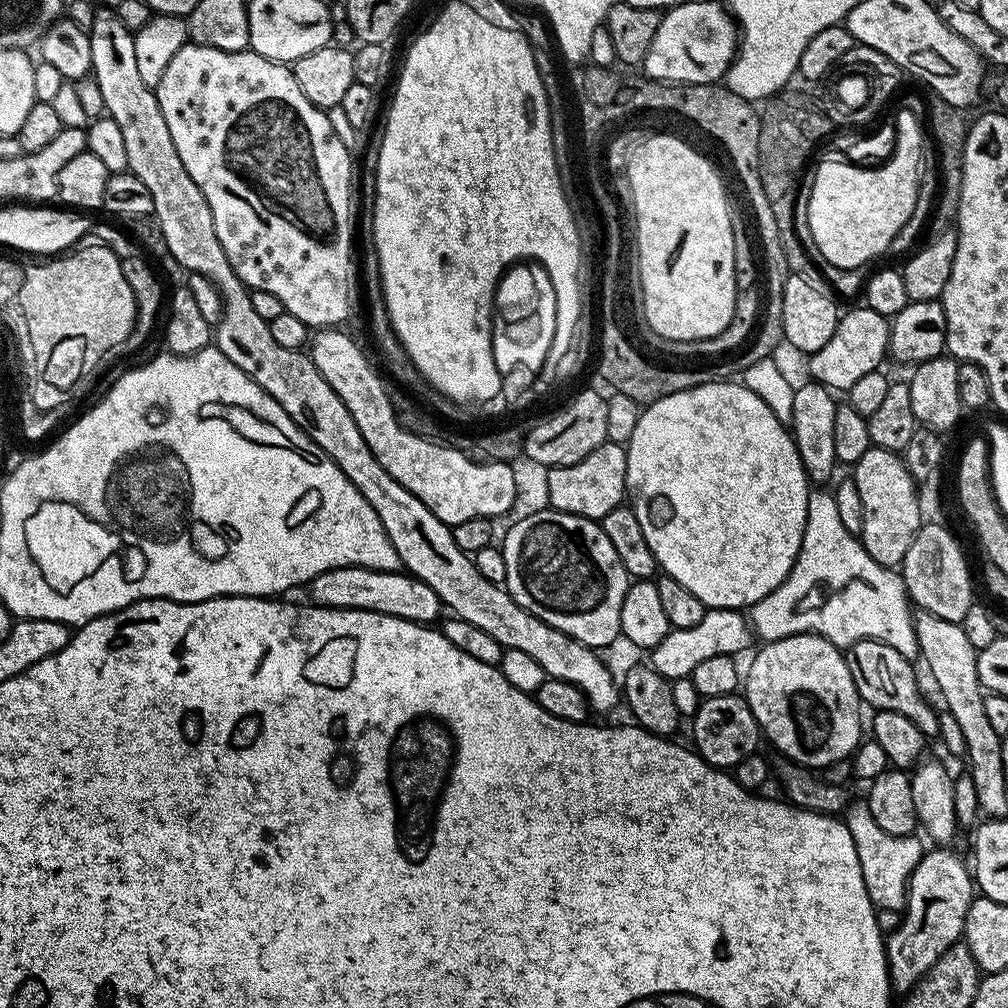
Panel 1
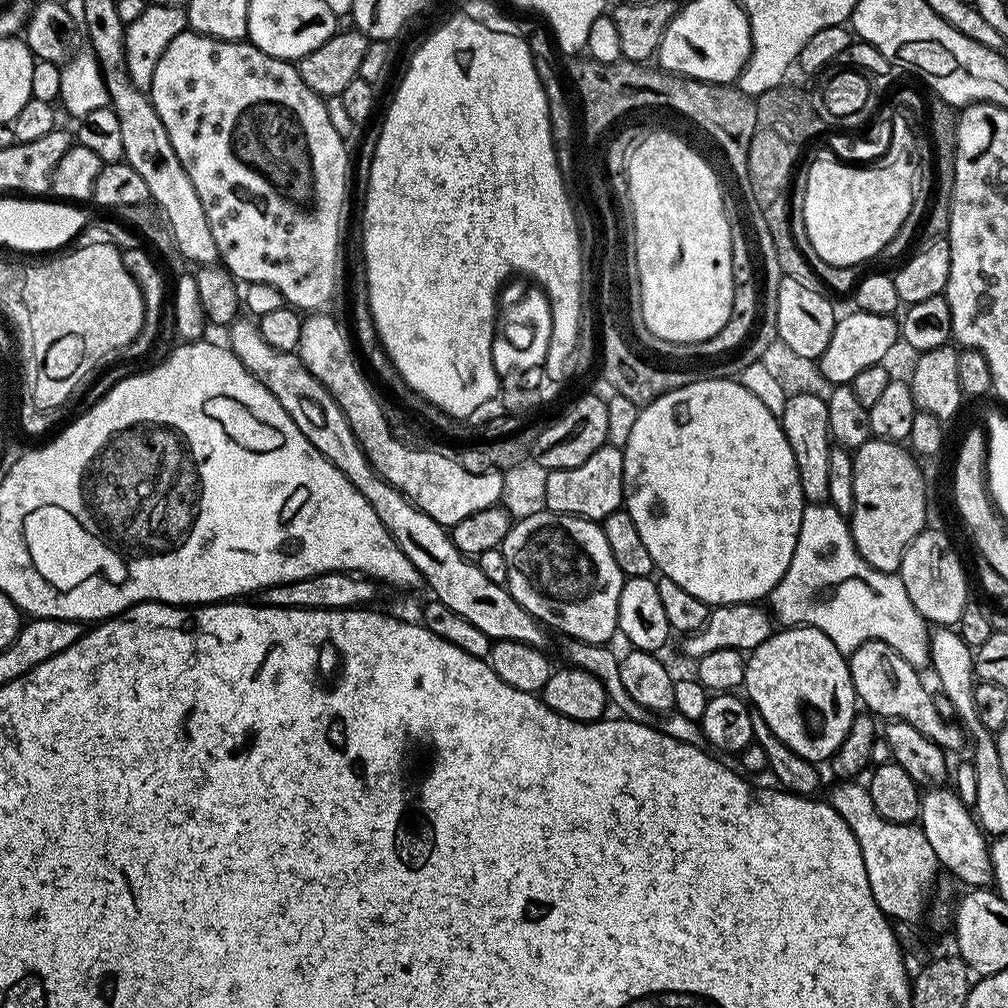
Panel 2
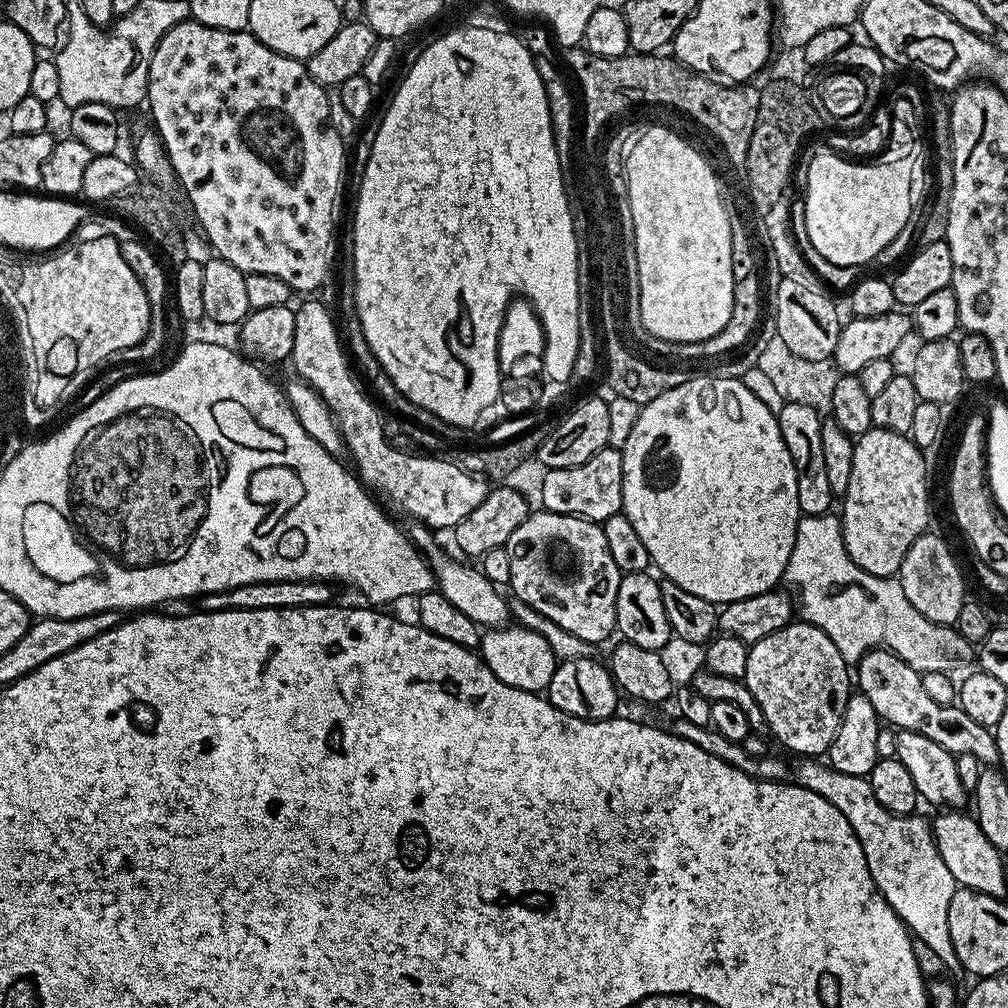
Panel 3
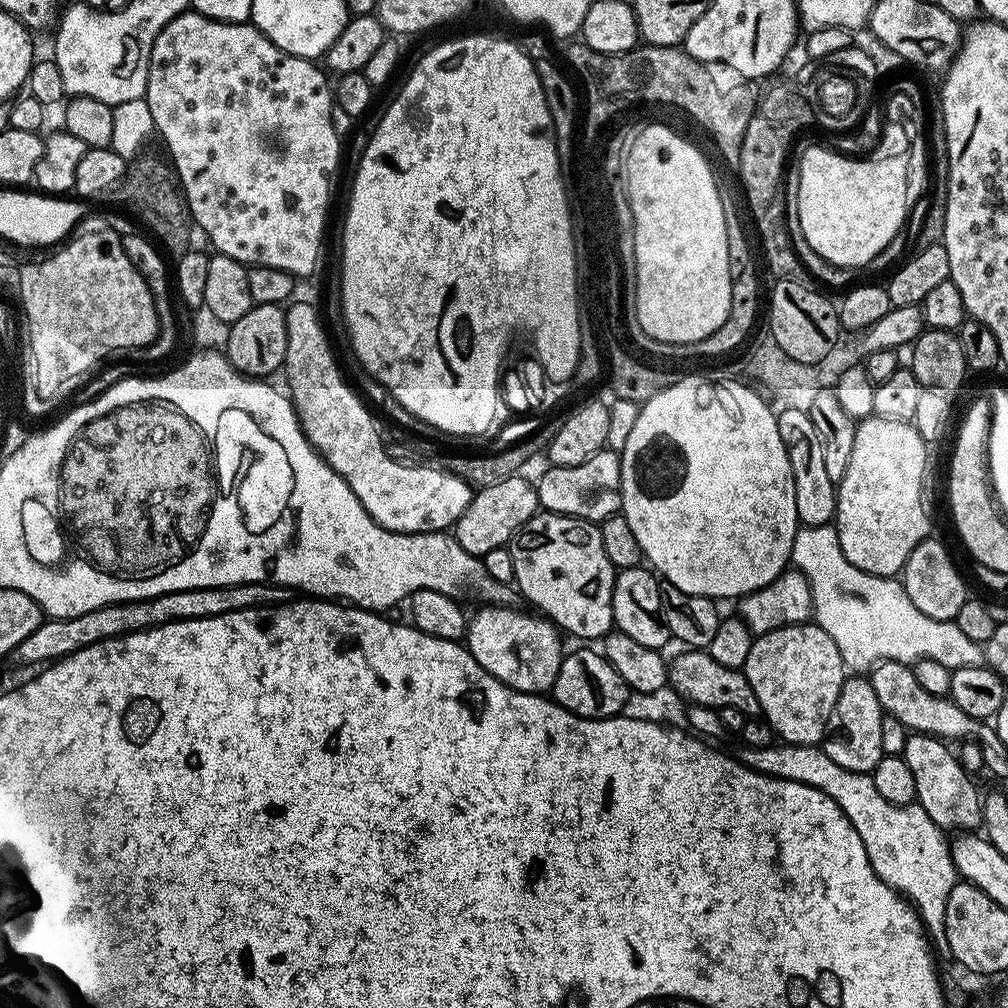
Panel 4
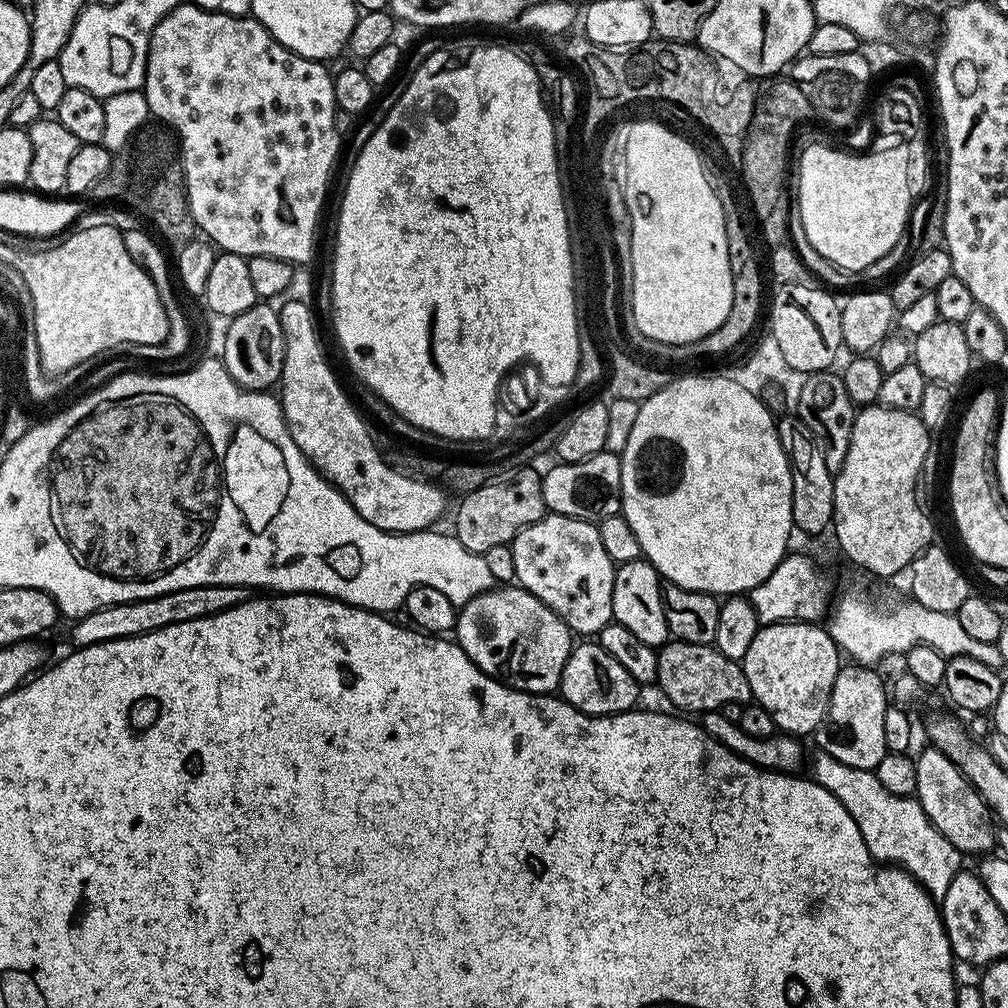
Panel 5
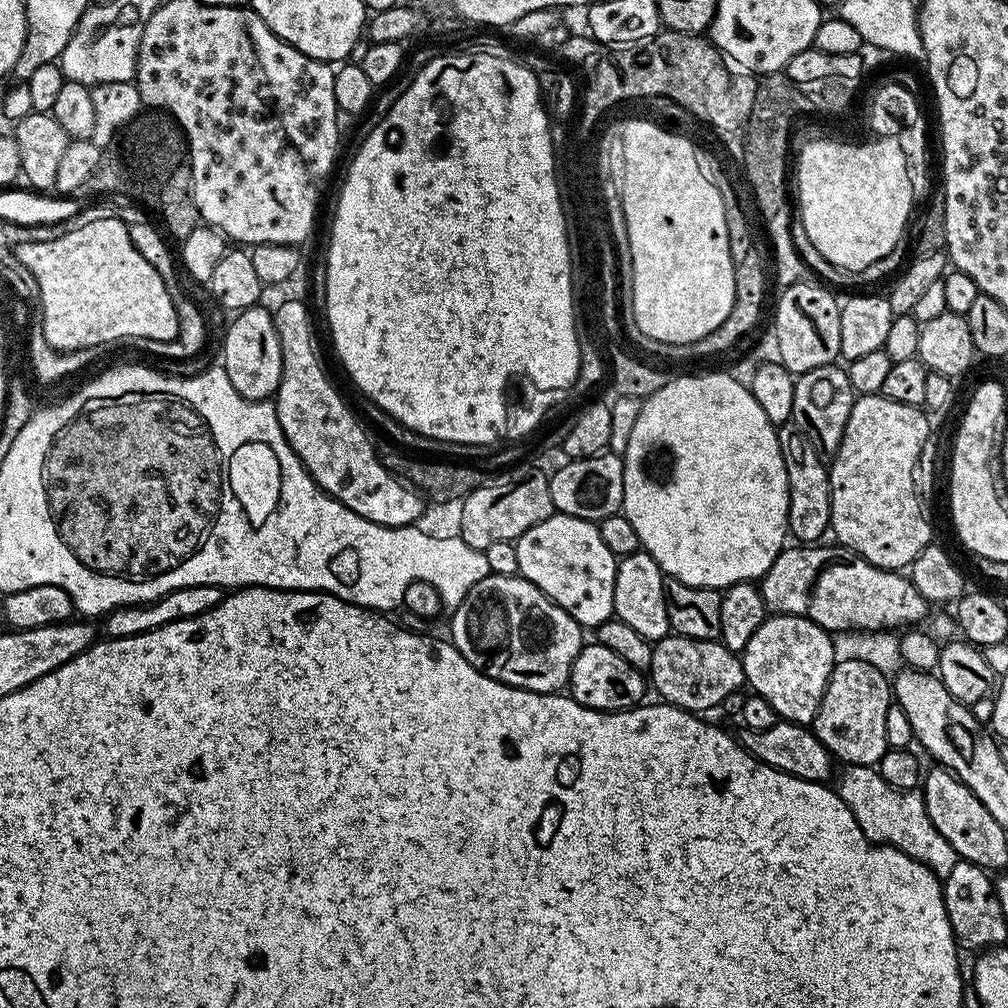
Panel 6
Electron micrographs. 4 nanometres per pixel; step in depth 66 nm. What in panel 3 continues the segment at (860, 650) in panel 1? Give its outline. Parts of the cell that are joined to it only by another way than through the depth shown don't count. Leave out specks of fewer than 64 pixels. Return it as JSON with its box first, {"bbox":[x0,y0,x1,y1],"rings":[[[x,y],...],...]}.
{"bbox":[854,648,1000,766],"rings":[[[871,648],[855,665],[854,680],[860,683],[859,695],[870,698],[870,706],[878,713],[885,725],[897,730],[923,734],[926,738],[938,742],[953,756],[974,754],[981,765],[996,766],[1000,762],[1000,751],[996,745],[993,729],[982,726],[970,718],[956,704],[939,705],[926,694],[922,686],[921,673],[915,672],[895,652],[886,648]]]}

